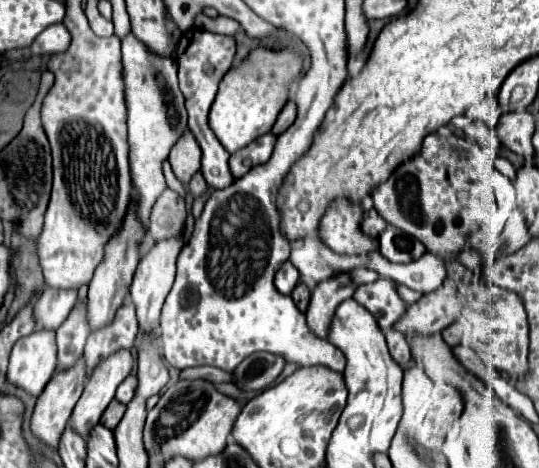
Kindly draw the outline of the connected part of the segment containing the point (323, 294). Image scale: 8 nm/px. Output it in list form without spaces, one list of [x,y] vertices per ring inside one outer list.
[[[347,273],[321,281],[311,291],[311,301],[305,313],[309,331],[313,331],[313,335],[317,335],[319,339],[327,339],[329,325],[331,325],[337,305],[345,301],[347,297],[351,297],[353,291],[355,291],[355,283]]]

